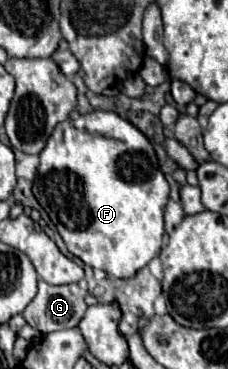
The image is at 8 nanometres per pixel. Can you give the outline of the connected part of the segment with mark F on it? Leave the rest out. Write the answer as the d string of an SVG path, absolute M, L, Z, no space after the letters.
M84 114L75 120L67 120L56 125L44 151L40 153L40 167L34 179L34 195L38 203L46 209L48 217L56 225L68 251L74 257L118 279L130 279L142 267L148 267L150 259L153 260L153 265L161 265L160 247L162 250L162 247L168 244L170 235L164 223L164 207L168 201L170 187L168 181L164 179L164 173L158 167L154 147L132 125L126 137L122 141L116 141L110 137L92 135L86 133L84 129L78 129L82 127L82 117Z

